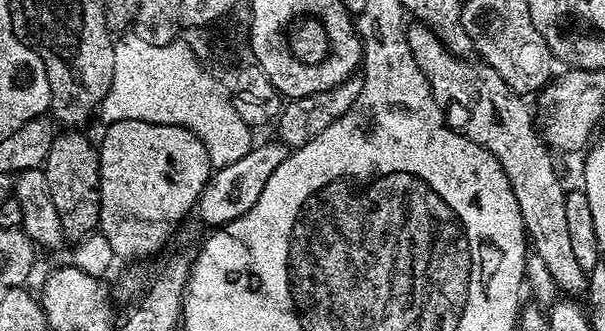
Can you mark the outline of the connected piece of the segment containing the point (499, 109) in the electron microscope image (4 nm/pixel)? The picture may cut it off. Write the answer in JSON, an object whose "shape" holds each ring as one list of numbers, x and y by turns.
{"shape":[[414,23,406,33,406,45,410,48,408,56,412,64,426,77,431,93,439,99,455,97,462,104,466,112,466,136,488,150,500,163,504,175,508,175,522,222,526,224,529,244,533,252,544,259,556,289,566,295,581,294,586,288,588,273,576,263,576,254,568,239,568,223,565,223,566,193,557,175,550,170,551,152,544,146,535,122,534,125,530,122,531,106,529,109,522,102,525,100,514,93,490,65,451,53,429,25]]}

